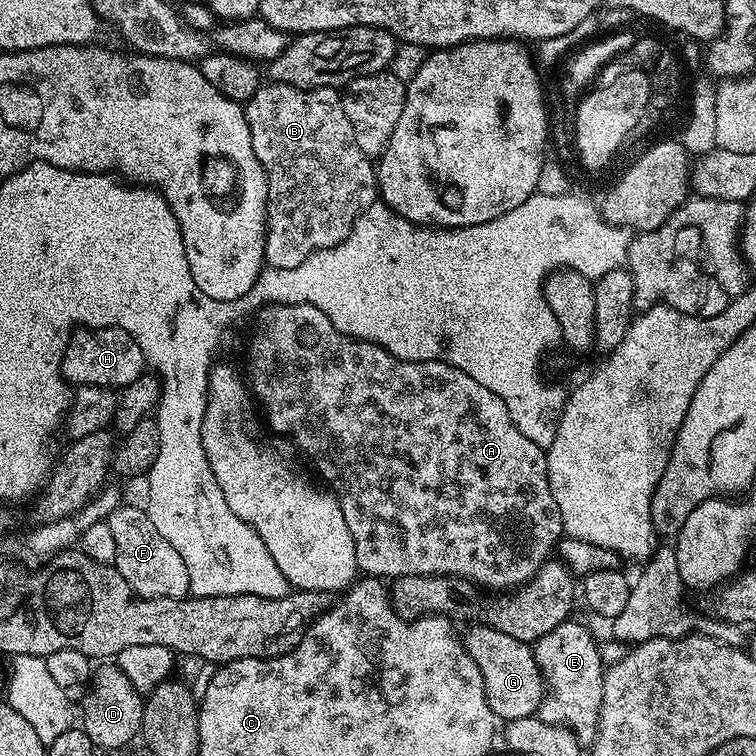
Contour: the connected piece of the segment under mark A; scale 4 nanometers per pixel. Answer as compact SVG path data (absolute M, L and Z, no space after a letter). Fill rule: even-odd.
M265 304L263 308L255 313L255 316L256 329L253 330L252 337L248 340L248 372L246 368L246 379L251 387L253 397L257 405L262 409L262 416L266 421L267 427L277 436L290 438L293 445L303 455L305 452L312 459L312 464L316 467L317 472L315 472L315 475L317 477L320 475L322 479L329 480L329 482L324 482L330 485L332 495L336 497L336 501L342 506L342 514L346 514L346 526L350 526L350 538L354 538L356 566L365 577L461 576L462 579L468 580L471 584L477 585L481 589L492 588L488 590L511 590L520 587L521 584L525 584L530 578L534 578L534 574L553 555L554 549L565 535L564 527L562 526L562 514L558 514L558 502L554 502L554 494L550 490L548 458L545 449L539 448L534 442L530 442L530 438L526 438L526 434L522 434L522 430L518 430L518 426L514 426L514 422L504 405L504 400L498 398L498 394L486 390L486 386L481 386L479 382L474 382L474 378L470 378L470 374L466 374L462 370L458 370L441 360L400 360L397 356L392 356L388 353L382 346L371 344L365 340L355 340L353 336L342 334L334 326L334 322L330 322L330 318L326 318L326 314L322 314L322 310L318 310L309 304Z

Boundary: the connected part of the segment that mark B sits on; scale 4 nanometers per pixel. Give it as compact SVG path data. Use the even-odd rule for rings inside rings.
M264 82L244 104L244 113L250 126L250 142L254 146L254 154L266 174L268 183L268 232L264 236L265 265L269 268L293 268L298 266L298 262L306 262L306 258L310 258L310 254L314 254L319 248L333 248L335 244L341 244L350 234L356 219L378 200L376 164L373 157L362 154L362 149L358 146L354 126L350 126L350 118L346 118L341 93L334 88L295 88L289 84Z

